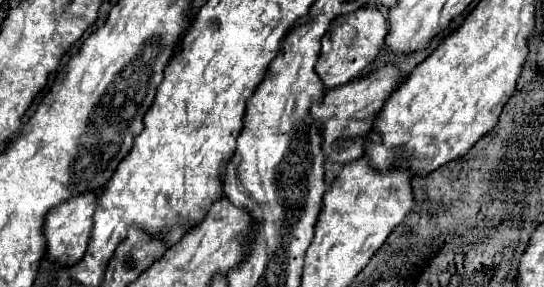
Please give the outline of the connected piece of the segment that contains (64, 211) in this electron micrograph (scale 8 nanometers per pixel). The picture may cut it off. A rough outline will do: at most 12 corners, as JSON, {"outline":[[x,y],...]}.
{"outline":[[103,190],[83,192],[45,216],[47,254],[77,264]]}

